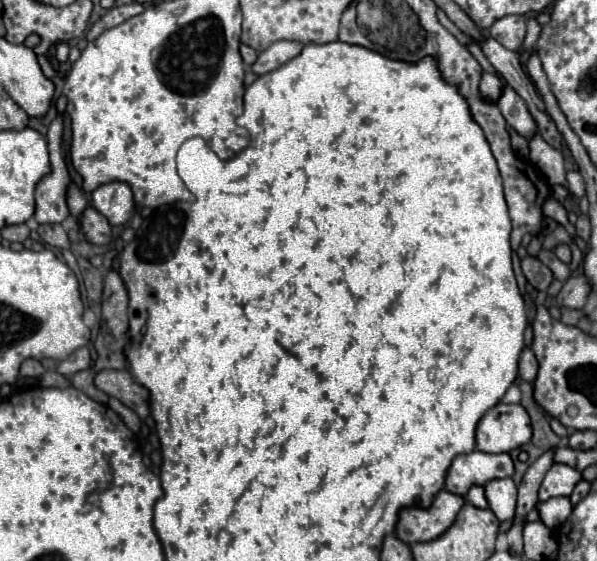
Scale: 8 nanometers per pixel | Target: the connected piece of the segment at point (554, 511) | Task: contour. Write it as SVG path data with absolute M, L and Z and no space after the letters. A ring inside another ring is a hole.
M555 497L555 499L549 499L545 503L537 503L537 509L539 509L541 521L549 529L555 529L555 527L559 527L571 515L573 505L571 505L569 497Z

